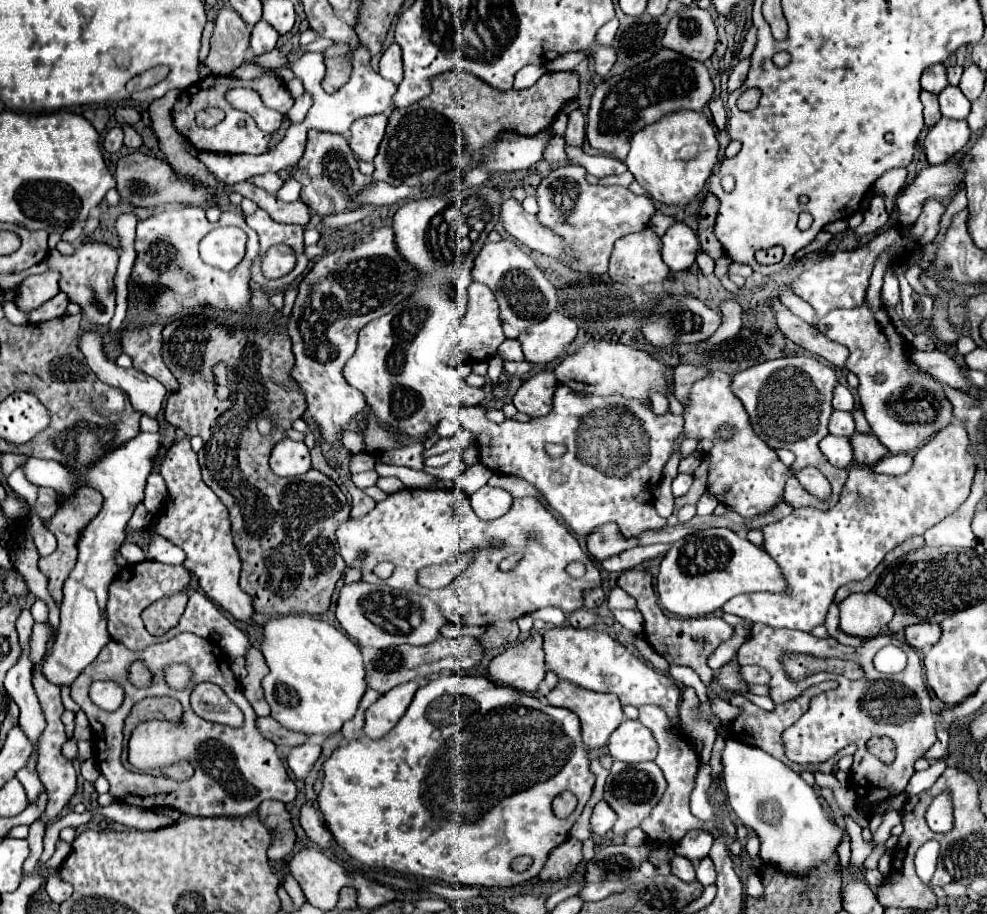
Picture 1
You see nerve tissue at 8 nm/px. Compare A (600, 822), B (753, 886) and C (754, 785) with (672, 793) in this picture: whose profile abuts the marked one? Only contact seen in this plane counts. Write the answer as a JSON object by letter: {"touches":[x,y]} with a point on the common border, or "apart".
{"A":"apart","B":"apart","C":"apart"}

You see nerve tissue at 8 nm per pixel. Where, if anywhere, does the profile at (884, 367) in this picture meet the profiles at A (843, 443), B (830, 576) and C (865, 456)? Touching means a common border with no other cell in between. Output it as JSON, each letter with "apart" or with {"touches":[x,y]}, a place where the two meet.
{"A":"apart","B":{"touches":[935,434]},"C":{"touches":[880,442]}}

